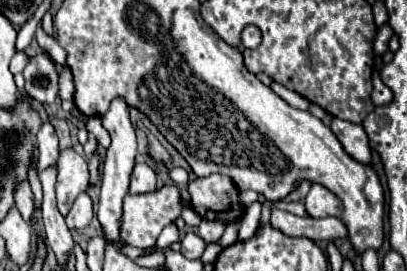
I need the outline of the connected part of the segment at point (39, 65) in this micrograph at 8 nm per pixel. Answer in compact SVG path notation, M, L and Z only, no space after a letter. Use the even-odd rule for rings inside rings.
M42 53L34 55L24 69L26 93L40 103L54 103L58 95L58 71L56 65Z

